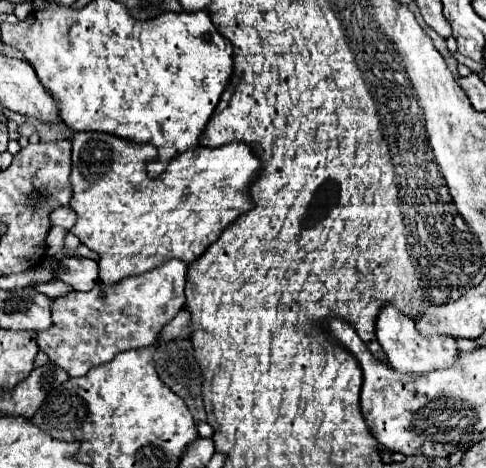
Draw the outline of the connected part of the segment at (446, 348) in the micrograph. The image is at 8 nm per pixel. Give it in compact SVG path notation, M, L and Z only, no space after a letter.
M385 305L381 309L381 313L379 313L379 319L377 319L377 341L383 347L391 367L397 369L397 371L403 371L405 375L445 369L445 367L451 367L457 361L457 357L459 357L459 349L457 349L455 339L451 339L447 335L435 335L431 339L425 339L415 329L415 323L409 317L405 317L403 313L399 313L397 307L393 307L393 305Z

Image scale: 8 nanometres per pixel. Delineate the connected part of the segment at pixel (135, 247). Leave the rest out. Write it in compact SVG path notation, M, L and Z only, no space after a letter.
M75 133L73 139L73 155L71 155L71 185L73 185L73 197L71 197L71 203L69 207L77 213L77 221L75 225L71 227L71 231L79 237L79 241L83 245L87 245L91 251L95 251L99 255L99 281L105 283L105 285L115 285L119 283L121 279L129 277L129 275L139 275L139 273L145 273L145 271L151 271L159 265L163 265L167 259L181 259L185 263L191 263L195 261L197 257L201 257L209 245L213 245L221 233L231 225L235 223L235 219L247 211L253 209L253 201L249 199L249 183L253 183L257 179L257 173L261 169L261 161L257 159L257 155L251 151L251 147L247 147L245 143L227 143L223 147L217 147L217 149L211 149L211 147L195 147L193 151L185 151L181 153L179 157L171 159L171 163L167 165L167 169L157 177L157 179L149 179L147 177L147 161L149 159L157 159L157 149L153 145L137 145L137 143L131 143L131 141L125 141L125 139L119 139L115 135L109 135L109 133Z

